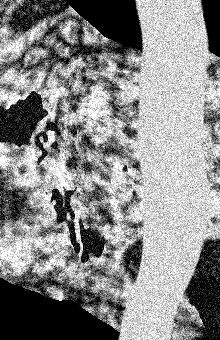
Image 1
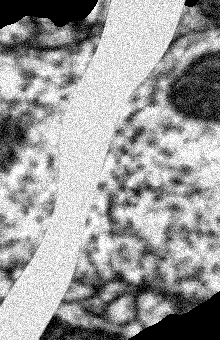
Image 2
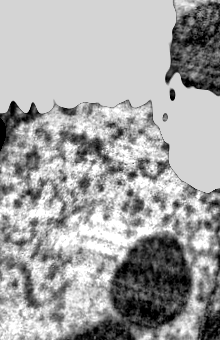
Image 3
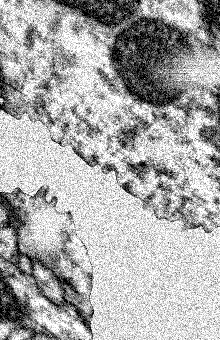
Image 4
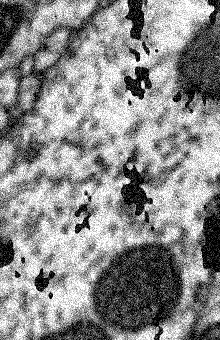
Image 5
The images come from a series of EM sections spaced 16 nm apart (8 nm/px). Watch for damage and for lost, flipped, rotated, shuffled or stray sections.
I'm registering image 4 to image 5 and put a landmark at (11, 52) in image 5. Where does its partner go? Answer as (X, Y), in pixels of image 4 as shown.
(10, 275)

